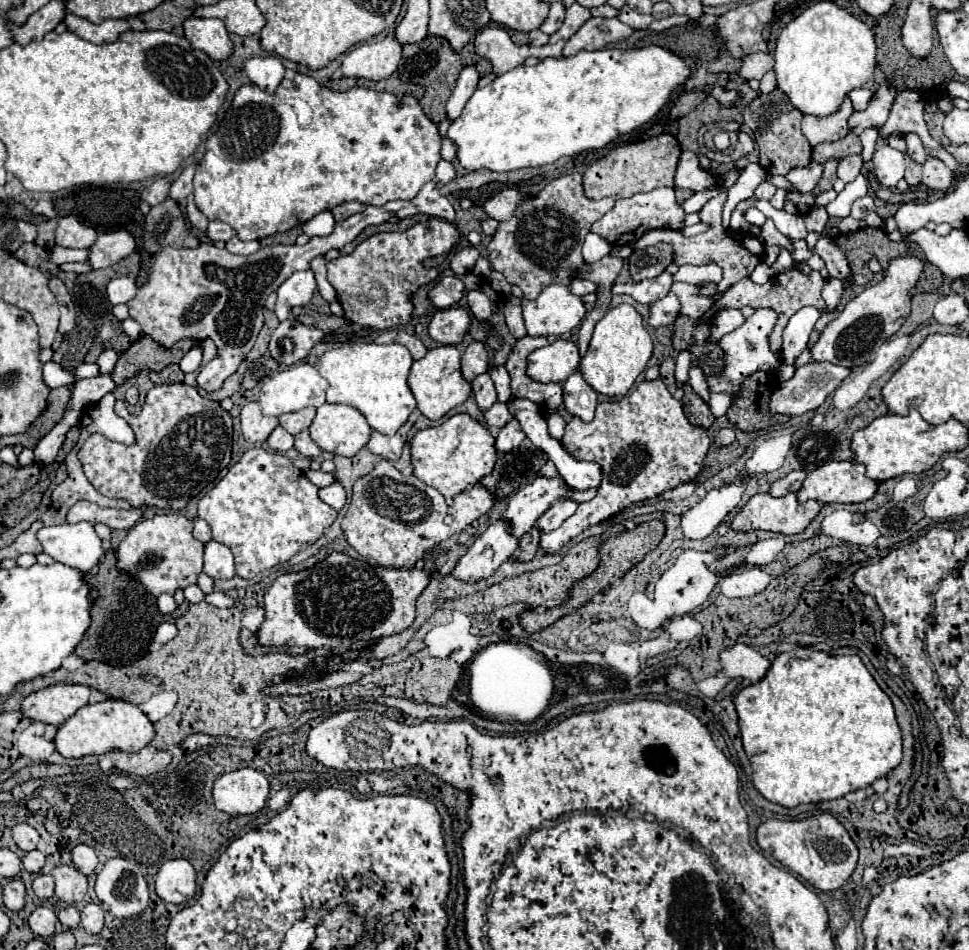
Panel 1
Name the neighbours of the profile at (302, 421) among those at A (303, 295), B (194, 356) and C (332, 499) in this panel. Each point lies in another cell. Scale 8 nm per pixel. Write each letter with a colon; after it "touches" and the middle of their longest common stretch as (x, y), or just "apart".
A: apart
B: apart
C: apart

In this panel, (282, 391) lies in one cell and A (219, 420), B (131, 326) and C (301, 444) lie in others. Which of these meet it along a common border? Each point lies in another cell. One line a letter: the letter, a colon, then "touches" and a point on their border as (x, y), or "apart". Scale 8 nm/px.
A: apart
B: apart
C: apart

